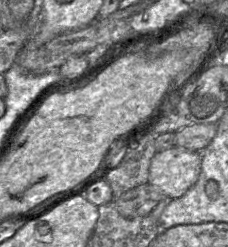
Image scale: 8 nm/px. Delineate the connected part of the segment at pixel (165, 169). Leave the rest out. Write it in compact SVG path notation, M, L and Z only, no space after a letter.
M172 147L157 152L150 163L148 183L158 187L167 198L183 196L198 180L201 171L199 152Z

